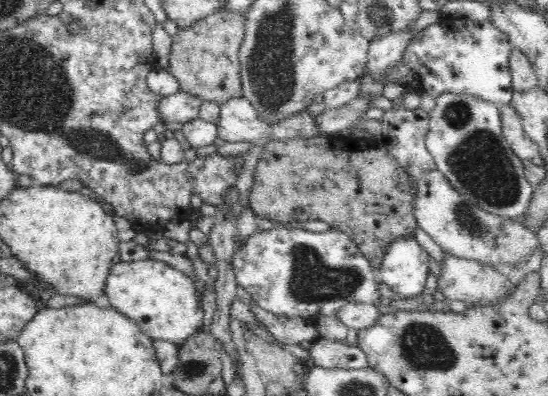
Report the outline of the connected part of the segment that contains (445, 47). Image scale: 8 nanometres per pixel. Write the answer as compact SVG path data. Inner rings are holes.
M441 17L435 24L423 28L405 49L401 60L397 61L385 74L375 77L365 70L358 81L358 94L361 97L377 98L383 95L387 84L399 84L406 91L417 94L429 94L437 99L442 95L458 95L459 97L473 97L491 102L497 106L510 105L513 90L513 79L510 71L511 41L508 36L489 20L471 20L471 18Z

